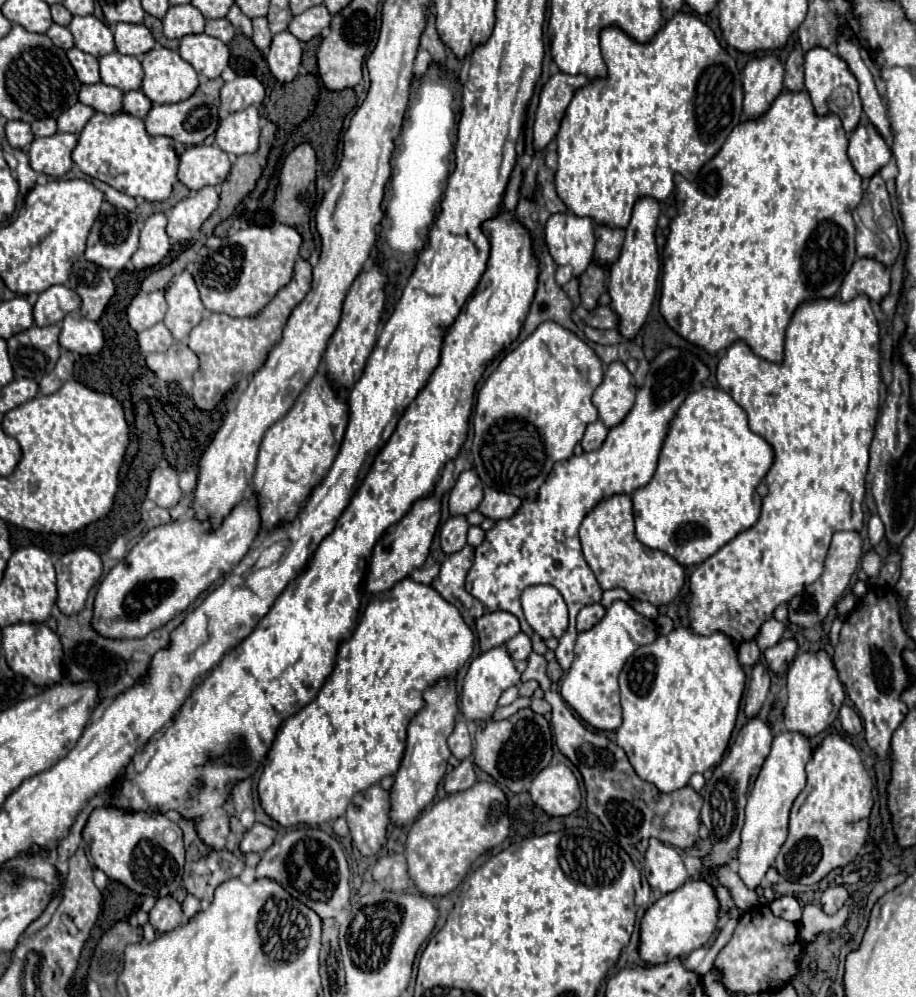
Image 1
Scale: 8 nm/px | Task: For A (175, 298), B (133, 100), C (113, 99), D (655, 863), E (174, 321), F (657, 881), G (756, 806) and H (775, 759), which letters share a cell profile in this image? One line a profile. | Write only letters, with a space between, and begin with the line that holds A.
A E
B
C
D F
G H

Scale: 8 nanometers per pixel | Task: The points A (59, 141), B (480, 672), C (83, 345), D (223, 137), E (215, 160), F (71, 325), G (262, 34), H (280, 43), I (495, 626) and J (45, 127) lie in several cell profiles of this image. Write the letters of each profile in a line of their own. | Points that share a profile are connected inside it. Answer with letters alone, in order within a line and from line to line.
A
B
C F
D
E
G
H
I
J

